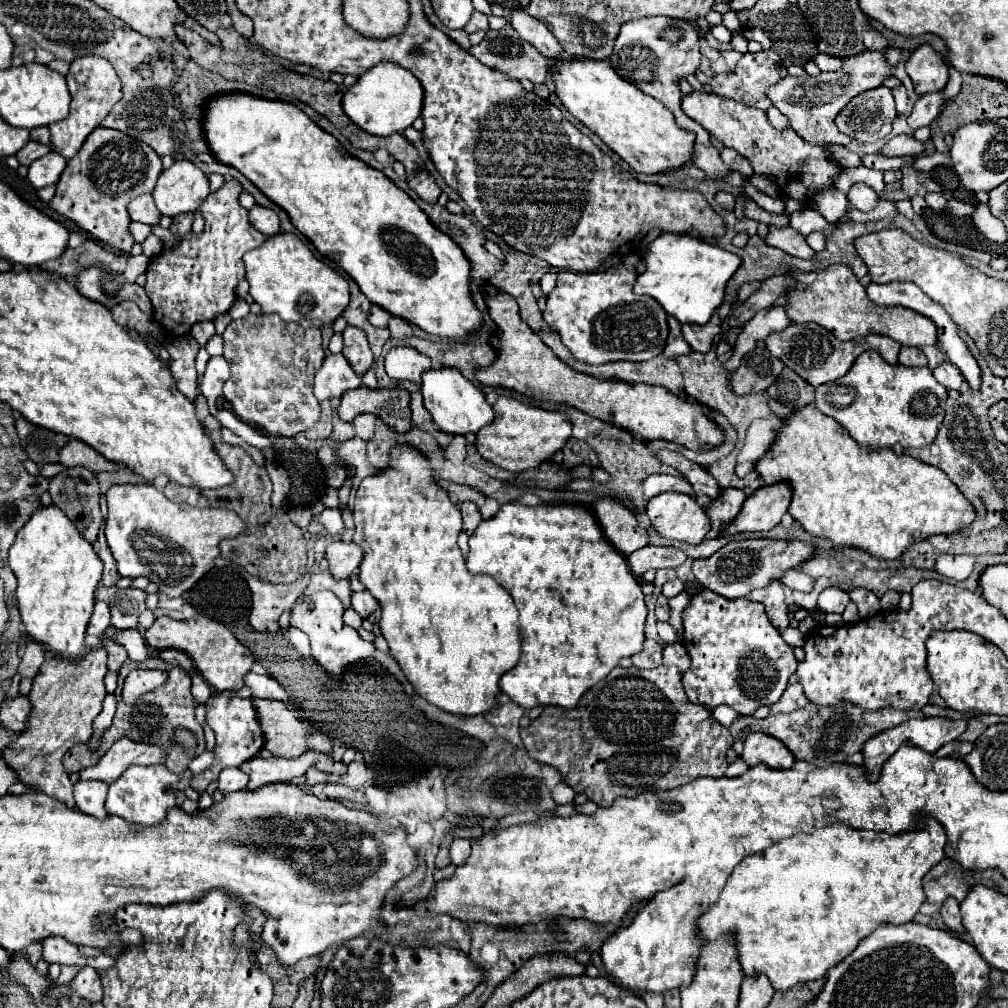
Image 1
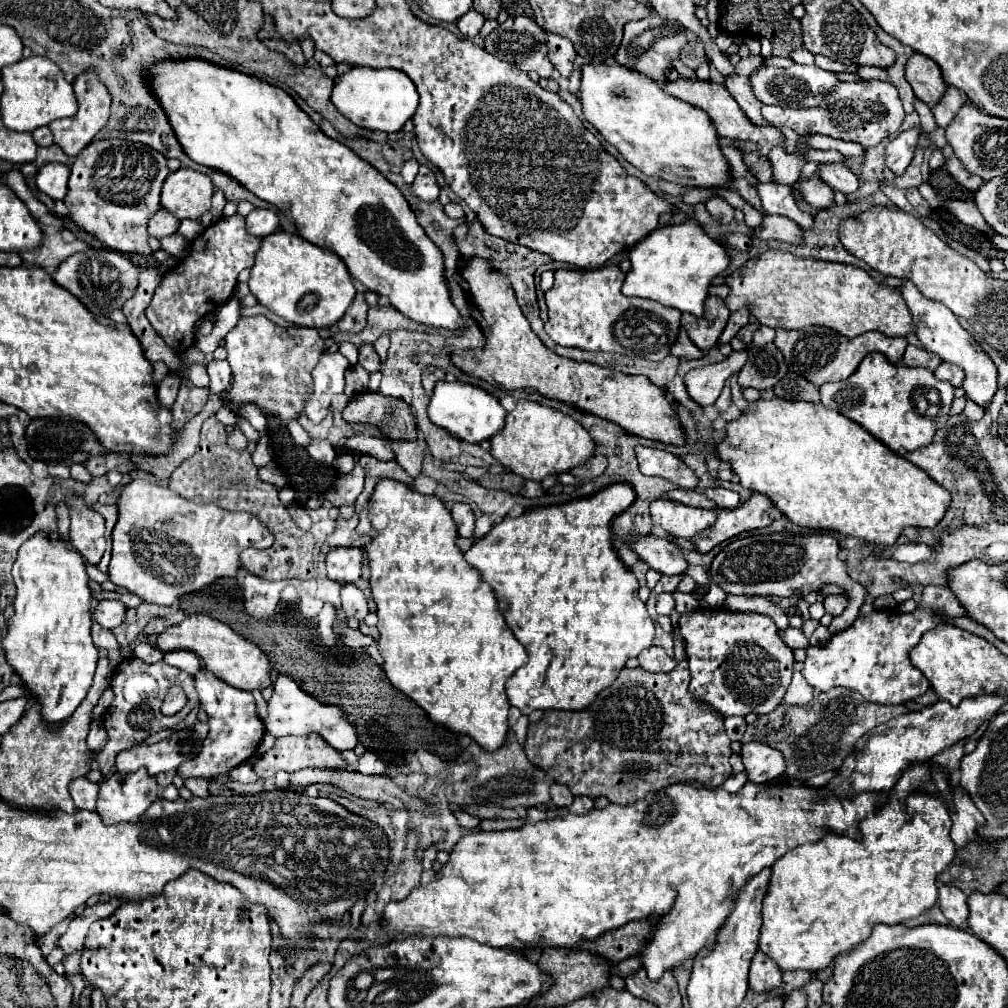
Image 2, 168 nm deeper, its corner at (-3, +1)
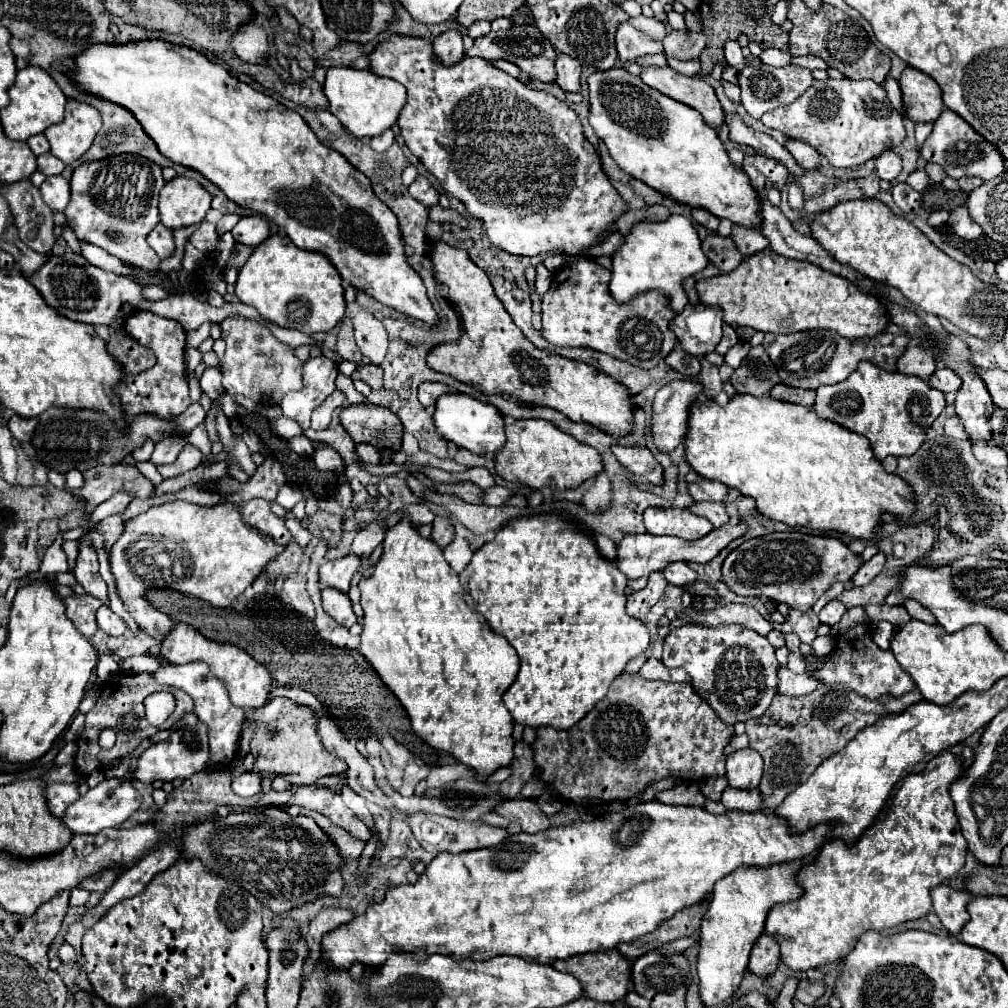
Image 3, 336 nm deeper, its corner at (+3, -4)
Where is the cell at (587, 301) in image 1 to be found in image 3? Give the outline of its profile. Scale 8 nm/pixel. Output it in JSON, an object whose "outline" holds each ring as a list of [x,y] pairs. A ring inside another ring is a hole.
{"outline":[[[590,259],[562,269],[562,277],[554,275],[550,291],[542,297],[542,337],[560,347],[590,347],[642,369],[656,367],[676,343],[668,327],[674,317],[670,299],[662,291],[646,291],[634,303],[618,303],[608,291],[608,281],[610,271]]]}

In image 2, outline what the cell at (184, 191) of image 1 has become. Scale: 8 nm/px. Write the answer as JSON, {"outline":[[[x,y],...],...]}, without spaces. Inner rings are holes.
{"outline":[[[180,168],[170,172],[162,186],[162,206],[178,220],[196,220],[210,210],[212,194],[214,186],[206,174],[192,168]]]}

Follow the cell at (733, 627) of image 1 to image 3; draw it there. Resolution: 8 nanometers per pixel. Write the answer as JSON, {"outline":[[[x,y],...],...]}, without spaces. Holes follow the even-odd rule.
{"outline":[[[684,625],[672,629],[664,639],[662,661],[666,667],[686,669],[692,677],[694,691],[728,725],[764,715],[778,691],[778,661],[774,647],[766,637],[740,625]]]}

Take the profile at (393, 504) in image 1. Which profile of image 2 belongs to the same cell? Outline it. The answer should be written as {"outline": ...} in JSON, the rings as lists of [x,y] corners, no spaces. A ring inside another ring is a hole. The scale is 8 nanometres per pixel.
{"outline":[[[382,478],[378,484],[376,484],[376,490],[372,492],[372,502],[368,502],[368,506],[364,510],[358,512],[360,516],[360,524],[356,528],[356,532],[360,536],[368,536],[370,542],[362,546],[362,550],[366,552],[368,556],[368,564],[370,564],[370,570],[372,570],[372,576],[370,576],[370,586],[372,586],[372,596],[376,600],[376,606],[378,606],[378,630],[380,630],[380,640],[378,640],[378,648],[380,648],[380,654],[384,656],[384,672],[388,676],[388,680],[400,690],[404,692],[406,696],[410,696],[420,708],[426,710],[426,714],[438,722],[438,724],[444,724],[446,728],[454,730],[454,732],[460,732],[460,734],[468,734],[472,740],[476,740],[480,746],[484,746],[486,750],[496,750],[500,748],[504,742],[506,742],[506,734],[510,730],[508,726],[508,710],[510,710],[510,702],[506,698],[506,692],[504,692],[504,686],[508,682],[508,678],[522,666],[526,664],[528,660],[528,654],[526,654],[526,648],[516,640],[516,636],[512,634],[512,630],[508,628],[500,608],[498,608],[498,602],[496,602],[496,596],[492,594],[492,588],[484,582],[484,578],[480,578],[480,570],[472,568],[466,560],[464,560],[464,554],[462,550],[458,548],[456,540],[458,540],[458,534],[456,534],[456,522],[452,522],[452,516],[450,516],[450,510],[446,508],[446,504],[438,498],[438,496],[424,496],[420,492],[416,492],[414,488],[410,486],[404,486],[402,482],[396,482],[396,480],[386,480]]]}

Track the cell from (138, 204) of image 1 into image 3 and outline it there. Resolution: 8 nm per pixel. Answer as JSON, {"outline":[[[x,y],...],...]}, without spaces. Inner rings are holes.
{"outline":[[[156,225],[152,229],[152,233],[148,235],[148,245],[156,251],[156,255],[160,259],[168,259],[172,253],[174,253],[174,237],[172,237],[172,231],[168,231],[166,227]]]}

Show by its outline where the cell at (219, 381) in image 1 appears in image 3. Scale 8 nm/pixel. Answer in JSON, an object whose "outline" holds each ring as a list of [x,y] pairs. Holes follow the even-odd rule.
{"outline":[[[210,367],[210,369],[206,369],[204,375],[202,375],[202,379],[200,379],[200,387],[202,387],[202,391],[204,391],[212,401],[216,401],[220,393],[224,393],[220,379],[222,379],[222,373],[220,373],[218,367]]]}

